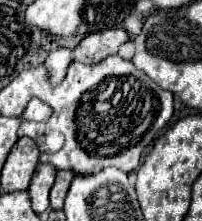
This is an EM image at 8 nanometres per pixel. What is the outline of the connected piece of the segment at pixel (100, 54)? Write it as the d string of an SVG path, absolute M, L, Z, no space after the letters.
M109 28L101 32L93 32L85 36L79 46L73 50L75 60L83 64L95 64L99 60L105 60L111 54L117 54L119 46L129 40L127 32L123 28Z

